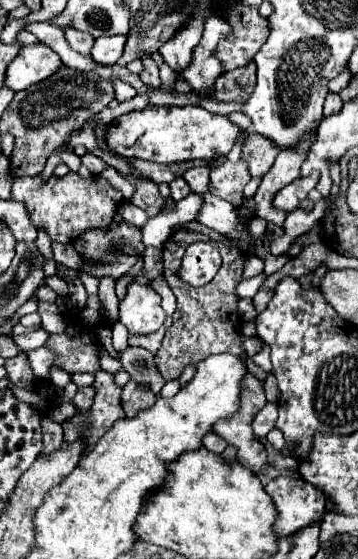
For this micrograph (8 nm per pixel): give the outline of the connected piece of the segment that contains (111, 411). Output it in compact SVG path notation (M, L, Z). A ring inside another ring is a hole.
M98 371L94 377L96 377L94 405L86 413L74 415L62 423L66 443L74 443L78 439L84 439L86 449L84 449L82 457L92 451L96 441L112 427L114 421L124 417L124 411L120 407L122 389L114 383L114 375L110 375L106 371Z

